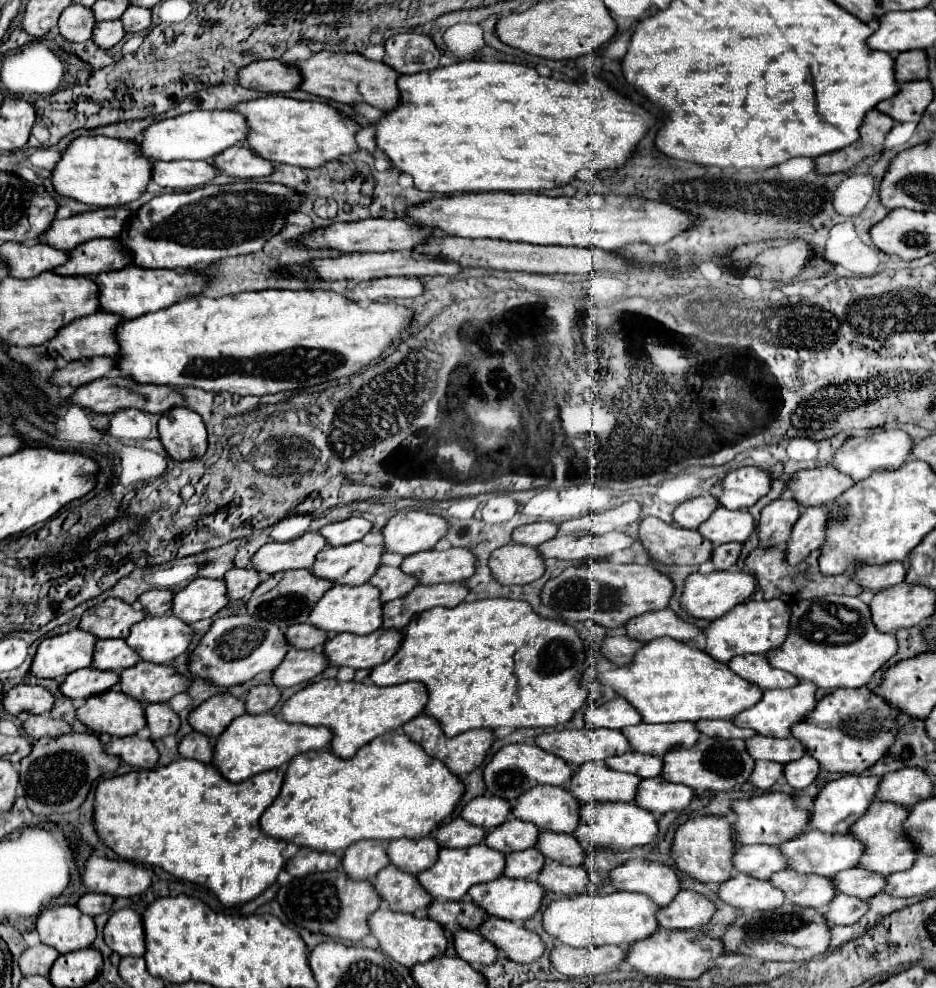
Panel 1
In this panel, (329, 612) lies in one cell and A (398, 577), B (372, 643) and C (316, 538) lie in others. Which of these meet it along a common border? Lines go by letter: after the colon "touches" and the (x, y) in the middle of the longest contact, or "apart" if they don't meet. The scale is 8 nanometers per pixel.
A: touches (378, 590)
B: touches (356, 634)
C: apart

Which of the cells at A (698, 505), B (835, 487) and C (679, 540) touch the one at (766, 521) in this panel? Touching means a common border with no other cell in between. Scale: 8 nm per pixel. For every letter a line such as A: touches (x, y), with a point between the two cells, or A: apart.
A: apart
B: touches (796, 500)
C: apart

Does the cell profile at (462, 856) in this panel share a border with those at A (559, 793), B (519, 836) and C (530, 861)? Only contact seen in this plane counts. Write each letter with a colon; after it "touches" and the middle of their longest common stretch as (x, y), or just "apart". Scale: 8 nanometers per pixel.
A: apart
B: touches (494, 849)
C: touches (505, 864)

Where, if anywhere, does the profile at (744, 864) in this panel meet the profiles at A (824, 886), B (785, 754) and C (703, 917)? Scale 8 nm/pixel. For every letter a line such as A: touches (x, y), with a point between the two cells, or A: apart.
A: touches (778, 871)
B: apart
C: apart

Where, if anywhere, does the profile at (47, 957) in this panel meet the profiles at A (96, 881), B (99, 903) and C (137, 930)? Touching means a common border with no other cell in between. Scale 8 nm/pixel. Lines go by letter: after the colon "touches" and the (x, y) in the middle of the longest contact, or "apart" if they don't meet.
A: apart
B: apart
C: apart

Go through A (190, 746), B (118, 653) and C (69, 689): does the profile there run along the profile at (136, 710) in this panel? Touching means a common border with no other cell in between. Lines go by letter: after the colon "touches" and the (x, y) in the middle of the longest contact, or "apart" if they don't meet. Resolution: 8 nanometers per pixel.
A: apart
B: apart
C: touches (101, 692)

